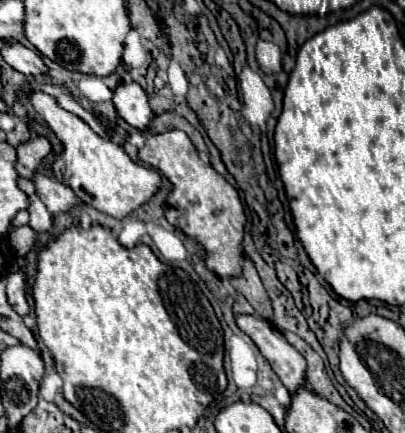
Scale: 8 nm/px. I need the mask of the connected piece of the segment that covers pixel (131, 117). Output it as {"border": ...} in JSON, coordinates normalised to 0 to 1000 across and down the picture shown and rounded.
{"border":[[[333,187],[289,196],[279,210],[279,242],[289,261],[333,298],[363,293],[368,275],[378,270],[378,256],[363,238],[363,215]]]}

